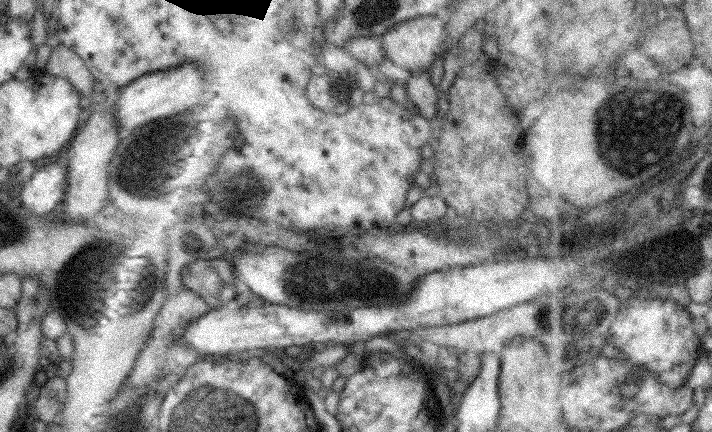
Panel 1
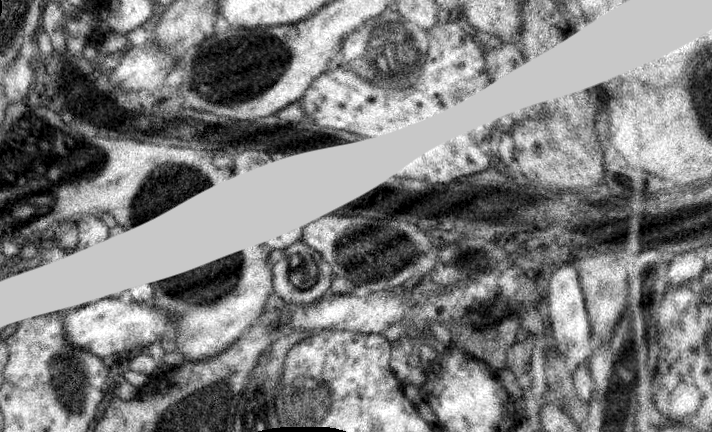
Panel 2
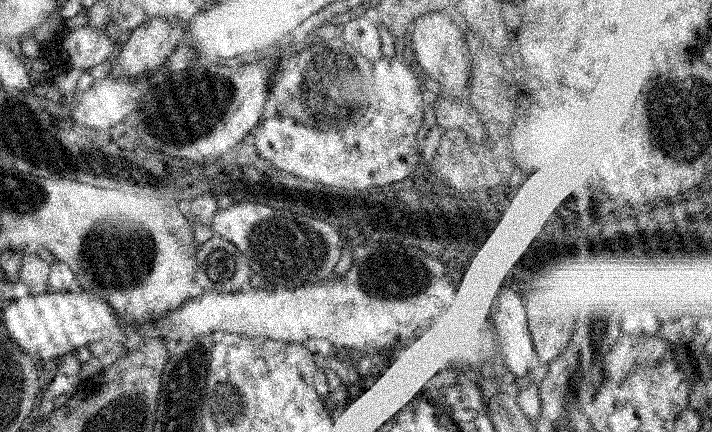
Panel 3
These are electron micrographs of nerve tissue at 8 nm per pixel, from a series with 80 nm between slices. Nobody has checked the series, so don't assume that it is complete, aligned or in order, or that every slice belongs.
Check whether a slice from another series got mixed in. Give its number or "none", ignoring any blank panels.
none

